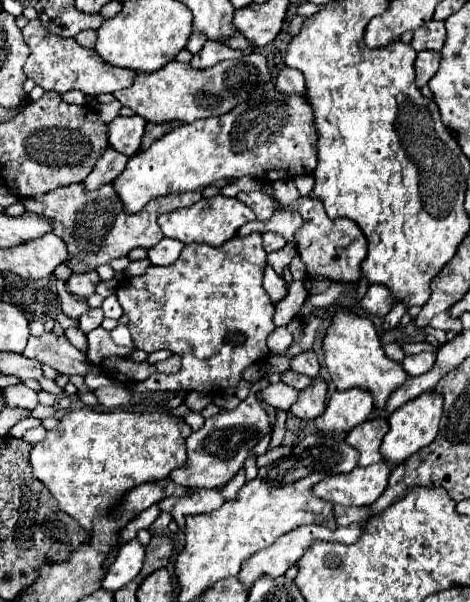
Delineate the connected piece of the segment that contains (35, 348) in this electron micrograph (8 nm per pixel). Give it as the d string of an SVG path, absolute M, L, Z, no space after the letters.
M43 332L43 336L39 338L31 336L23 354L27 358L41 360L43 364L55 368L59 374L67 374L67 376L73 376L73 374L87 376L89 374L89 362L85 354L77 350L75 346L71 346L67 338L55 340L53 332Z

